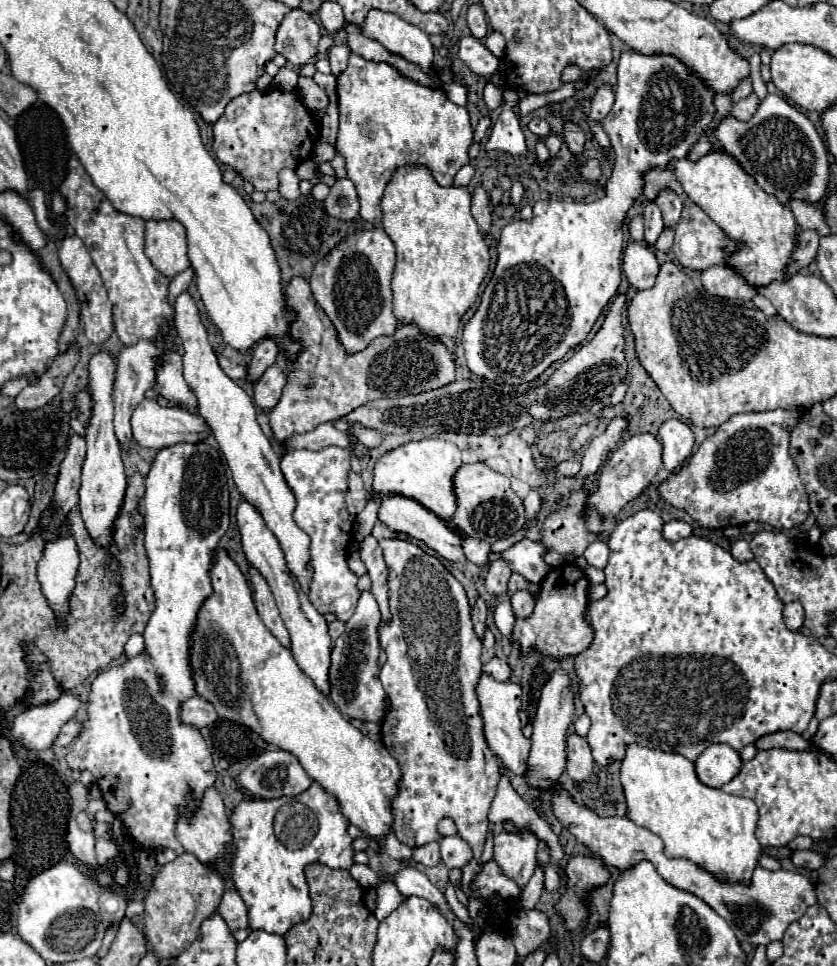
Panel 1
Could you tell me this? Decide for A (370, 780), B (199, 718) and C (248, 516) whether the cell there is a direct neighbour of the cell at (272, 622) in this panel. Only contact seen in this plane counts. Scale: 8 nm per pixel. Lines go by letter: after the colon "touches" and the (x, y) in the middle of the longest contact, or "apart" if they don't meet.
A: touches (262, 620)
B: apart
C: touches (275, 603)

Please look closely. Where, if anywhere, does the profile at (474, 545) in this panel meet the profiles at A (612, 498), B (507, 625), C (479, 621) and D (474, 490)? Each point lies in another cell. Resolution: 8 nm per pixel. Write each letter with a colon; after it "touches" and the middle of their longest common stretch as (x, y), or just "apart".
A: apart
B: apart
C: apart
D: touches (478, 538)

